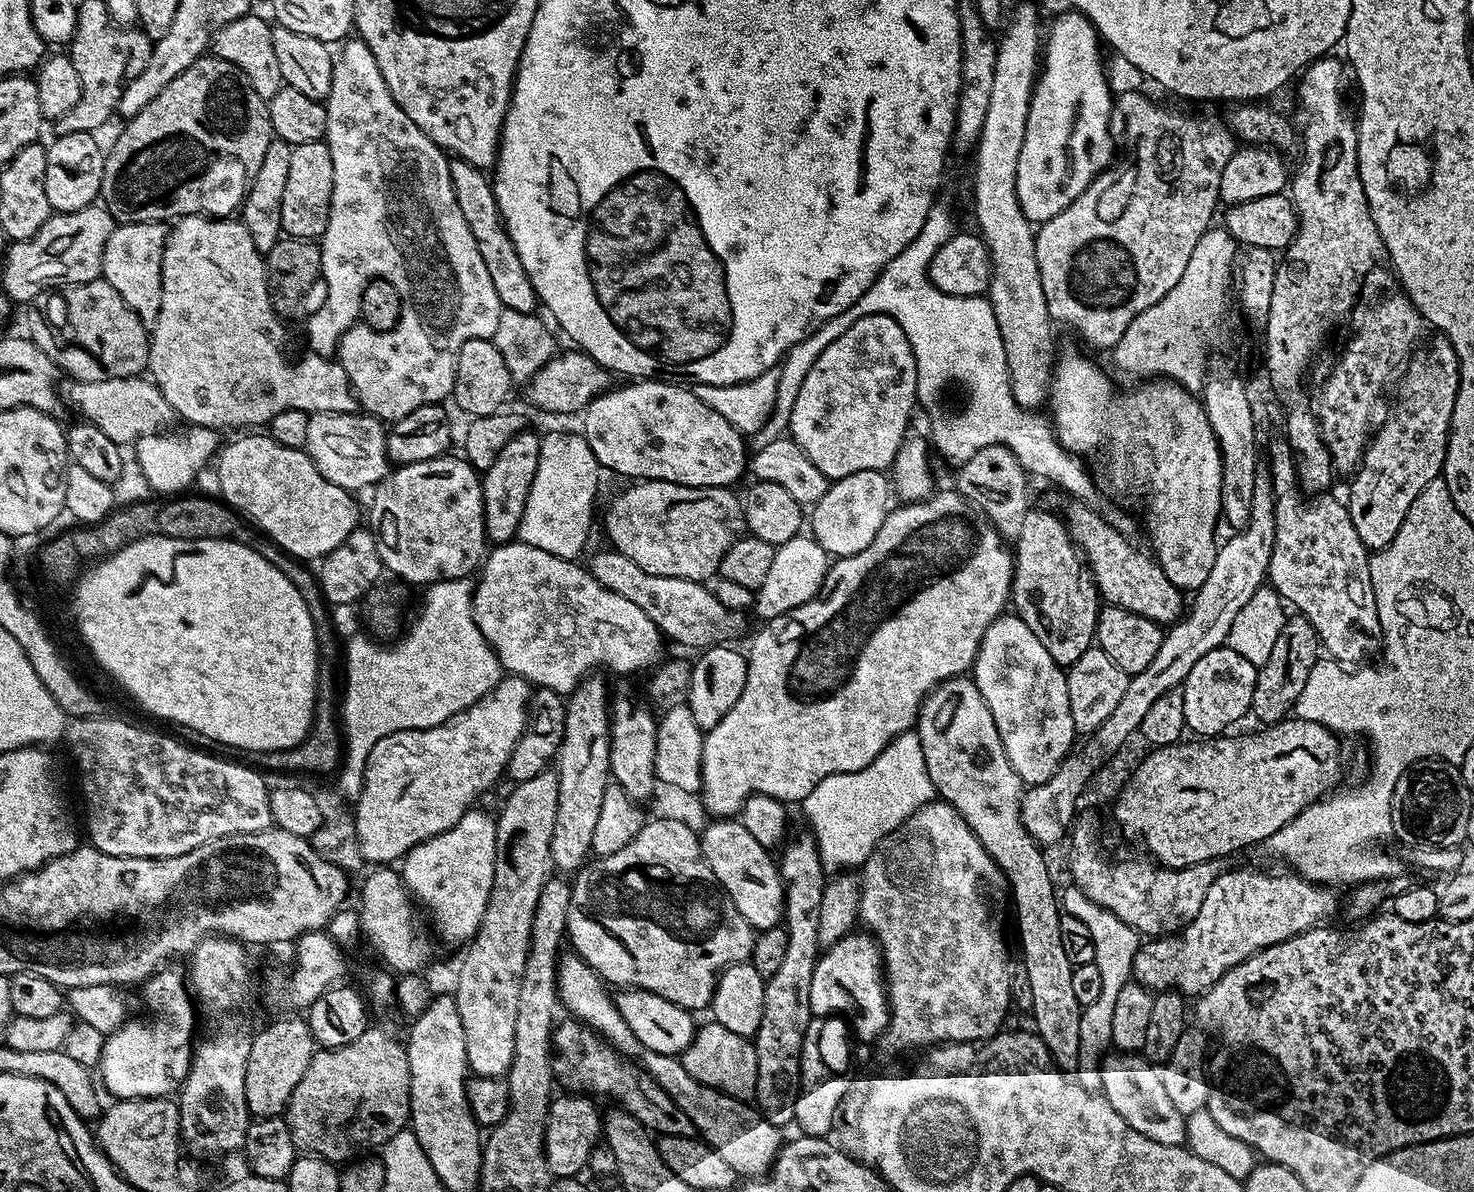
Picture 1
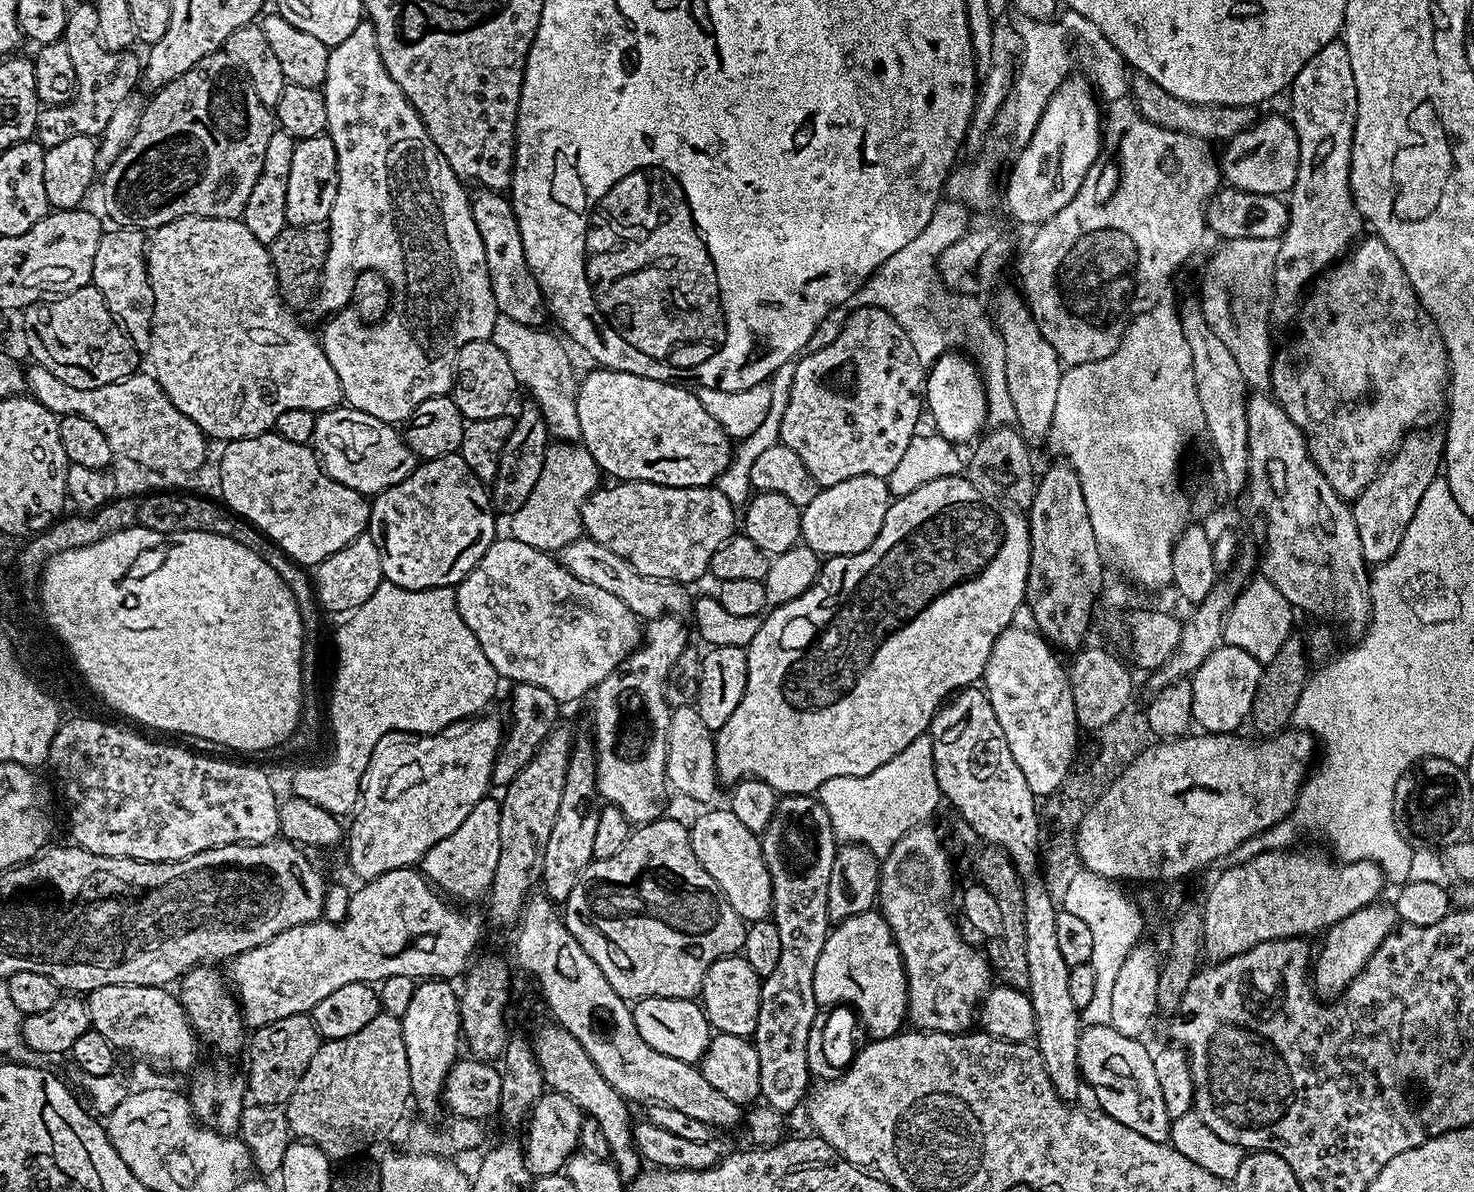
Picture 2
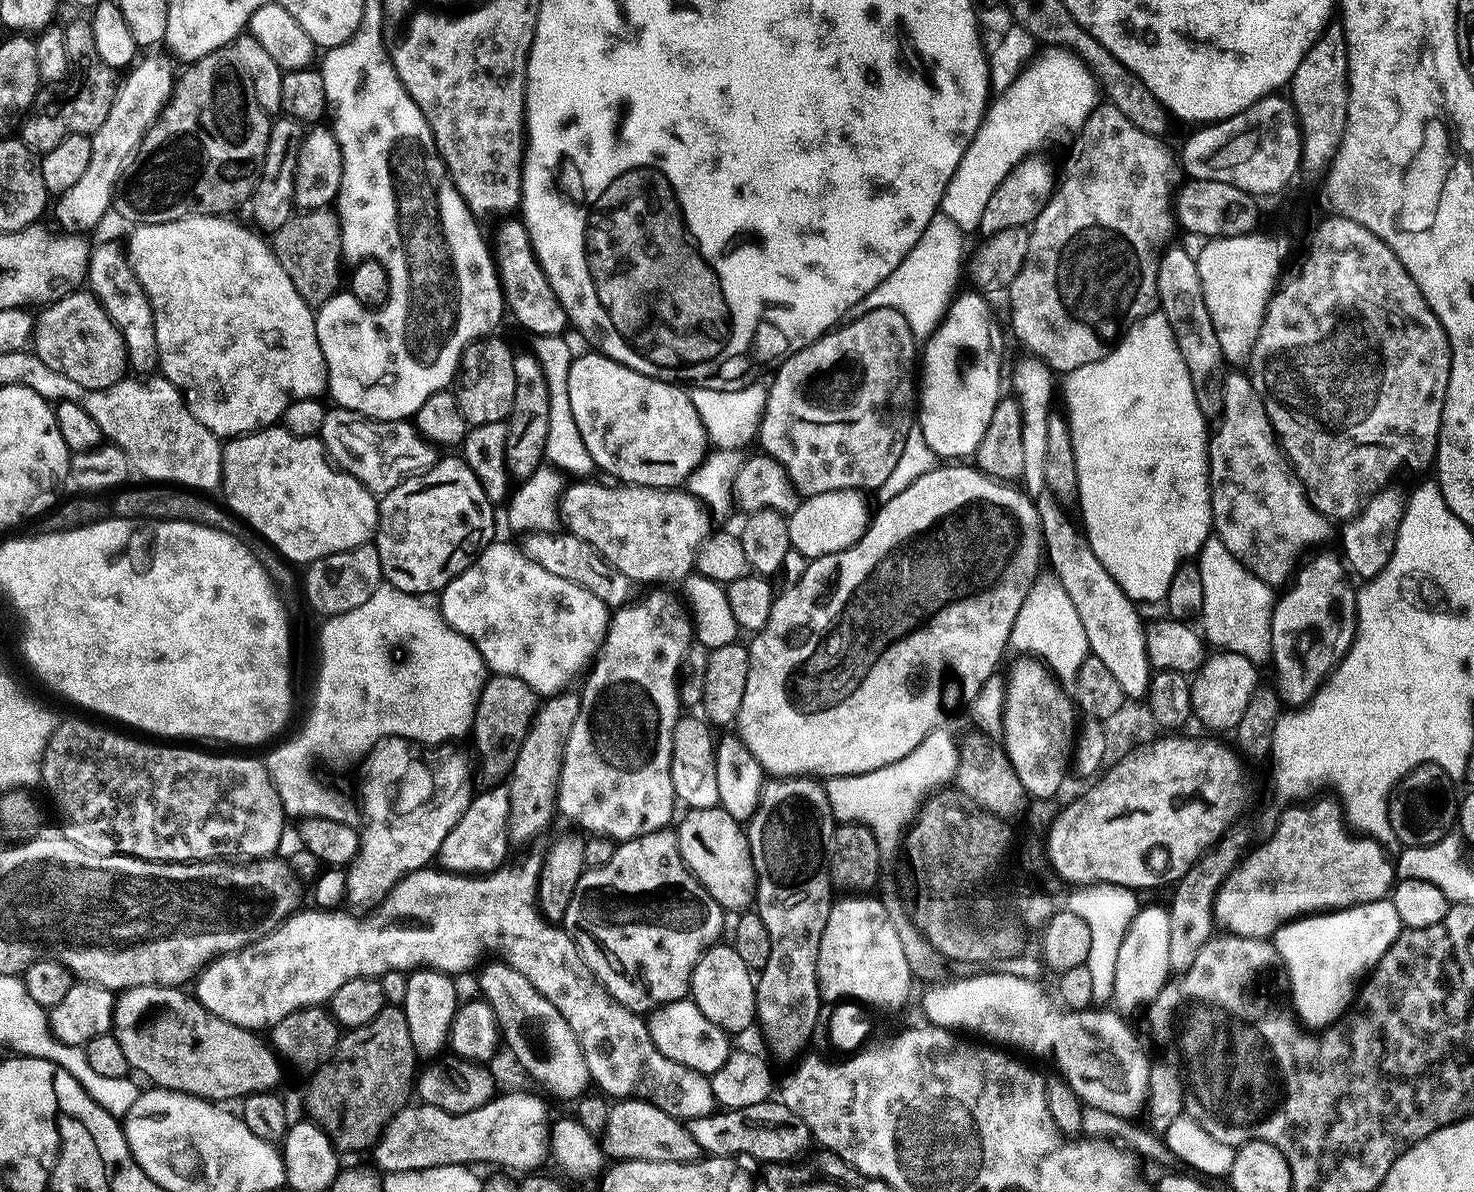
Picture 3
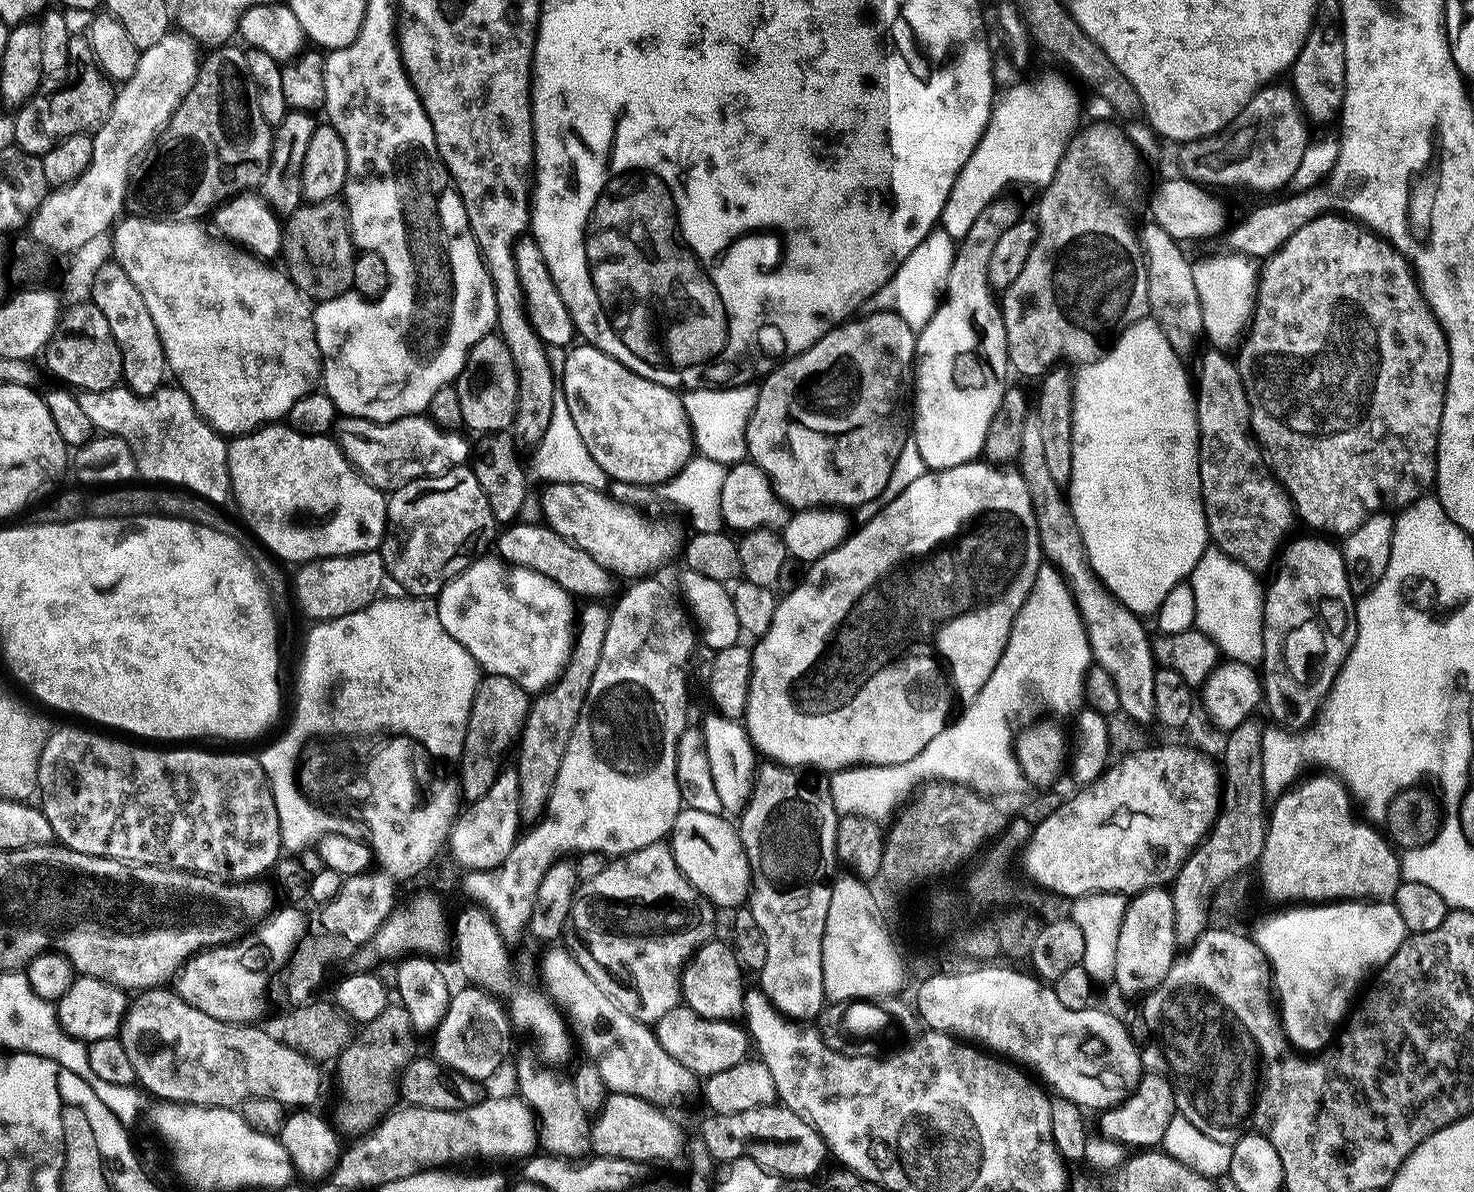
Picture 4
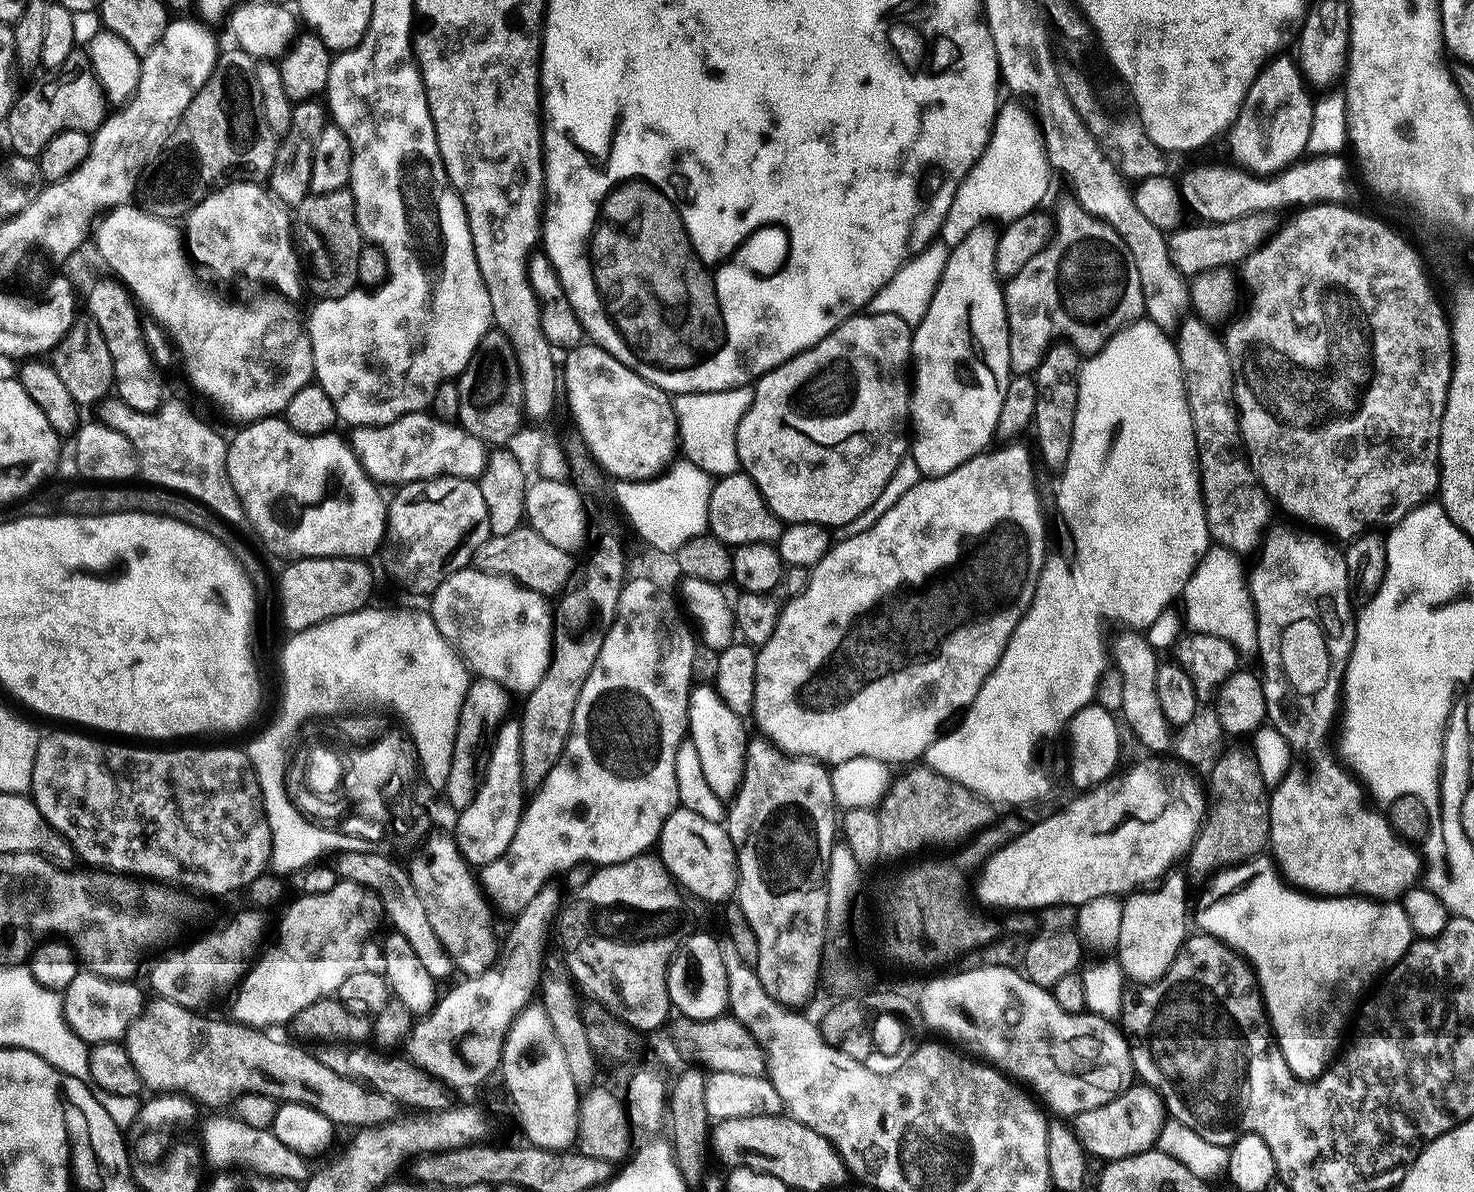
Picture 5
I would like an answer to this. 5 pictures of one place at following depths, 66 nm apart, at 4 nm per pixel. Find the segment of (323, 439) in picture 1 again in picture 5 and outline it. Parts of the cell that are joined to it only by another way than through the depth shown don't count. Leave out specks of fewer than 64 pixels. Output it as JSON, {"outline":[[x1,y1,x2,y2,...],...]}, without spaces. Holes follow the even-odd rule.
{"outline":[[427,411,411,412,389,424,361,424,351,432,353,454,360,459,366,475,380,486,403,486,443,475,479,478,484,469,484,441,464,431,459,423,439,420]]}

